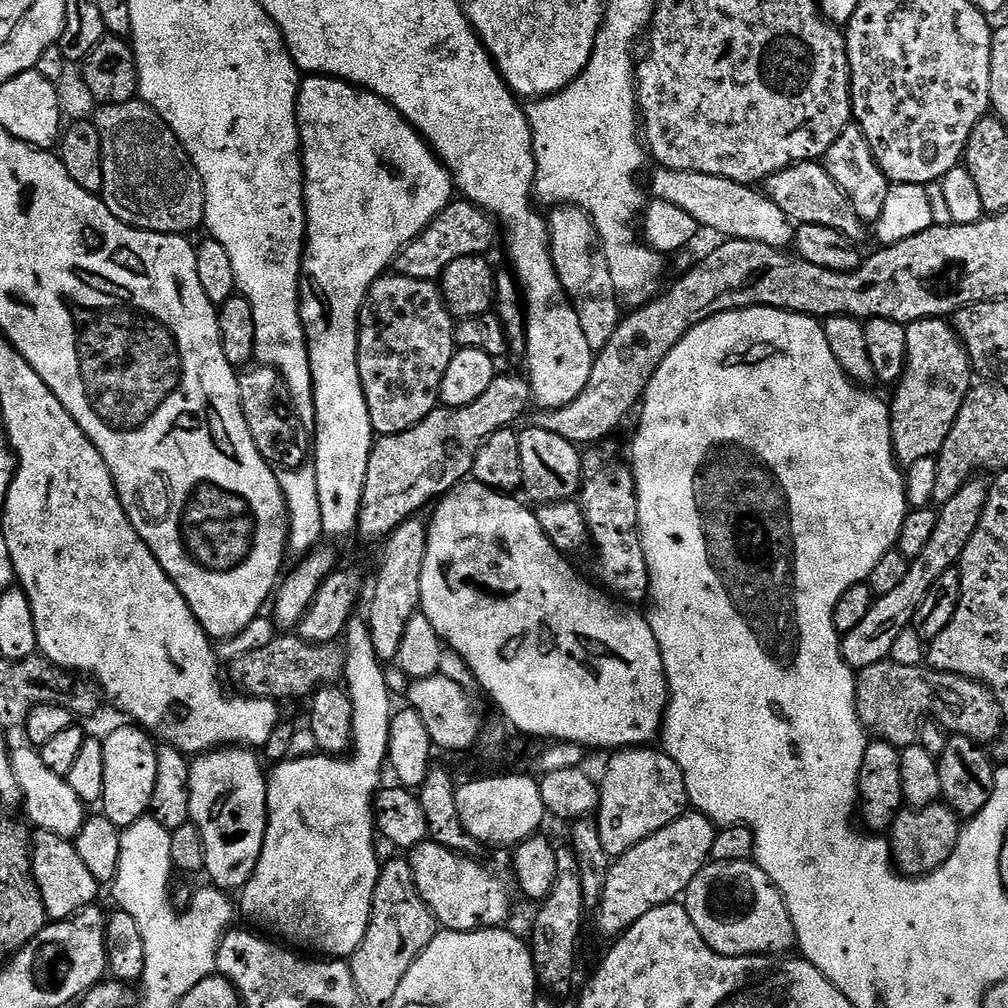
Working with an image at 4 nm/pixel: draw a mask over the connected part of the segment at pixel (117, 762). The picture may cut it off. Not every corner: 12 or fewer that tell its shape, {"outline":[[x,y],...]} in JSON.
{"outline":[[139,726],[103,737],[102,815],[121,830],[149,815],[157,741]]}

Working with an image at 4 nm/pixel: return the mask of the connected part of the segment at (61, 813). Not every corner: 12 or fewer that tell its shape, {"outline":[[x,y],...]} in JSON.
{"outline":[[13,747],[33,829],[75,841],[88,817],[35,747]]}

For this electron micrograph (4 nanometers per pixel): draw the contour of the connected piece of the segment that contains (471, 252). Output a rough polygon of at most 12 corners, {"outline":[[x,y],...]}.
{"outline":[[456,198],[396,255],[397,276],[436,282],[484,256],[493,217]]}

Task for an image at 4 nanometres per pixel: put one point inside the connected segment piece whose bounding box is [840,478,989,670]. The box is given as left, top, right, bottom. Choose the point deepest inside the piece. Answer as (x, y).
(871, 642)

